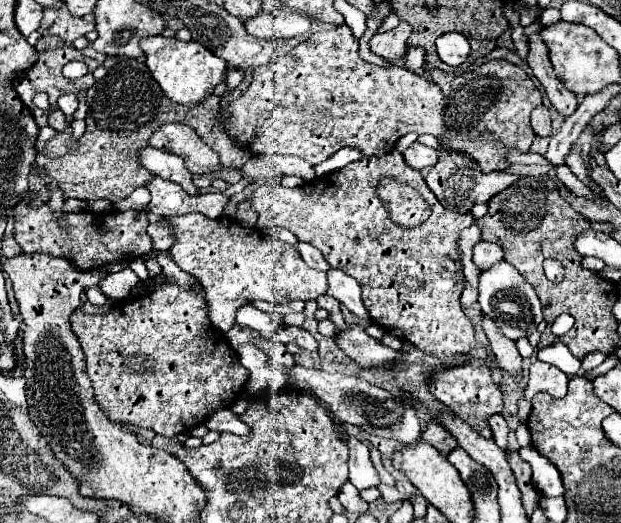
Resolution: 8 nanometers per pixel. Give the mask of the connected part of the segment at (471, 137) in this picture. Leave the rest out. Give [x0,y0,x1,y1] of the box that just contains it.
[440,59,542,171]

